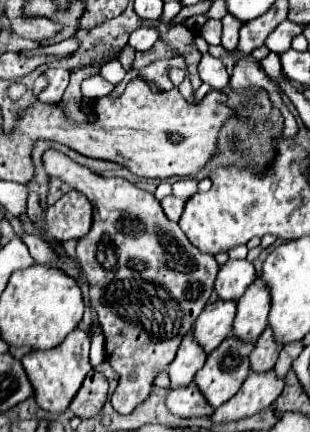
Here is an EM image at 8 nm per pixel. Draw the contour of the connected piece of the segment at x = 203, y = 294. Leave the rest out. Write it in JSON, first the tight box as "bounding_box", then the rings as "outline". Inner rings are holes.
{"bounding_box":[43,150,219,414],"outline":[[[57,150],[45,152],[43,160],[49,176],[61,178],[71,188],[85,194],[93,206],[91,230],[77,242],[77,262],[83,268],[85,280],[89,284],[89,304],[93,306],[103,328],[105,356],[119,376],[119,384],[111,394],[111,406],[119,414],[131,414],[149,398],[153,380],[161,372],[167,372],[167,366],[173,362],[181,338],[193,328],[193,322],[205,308],[213,292],[219,264],[211,254],[197,250],[185,238],[185,234],[179,230],[179,224],[165,216],[159,200],[153,194],[123,178],[105,178],[93,174]]]}

